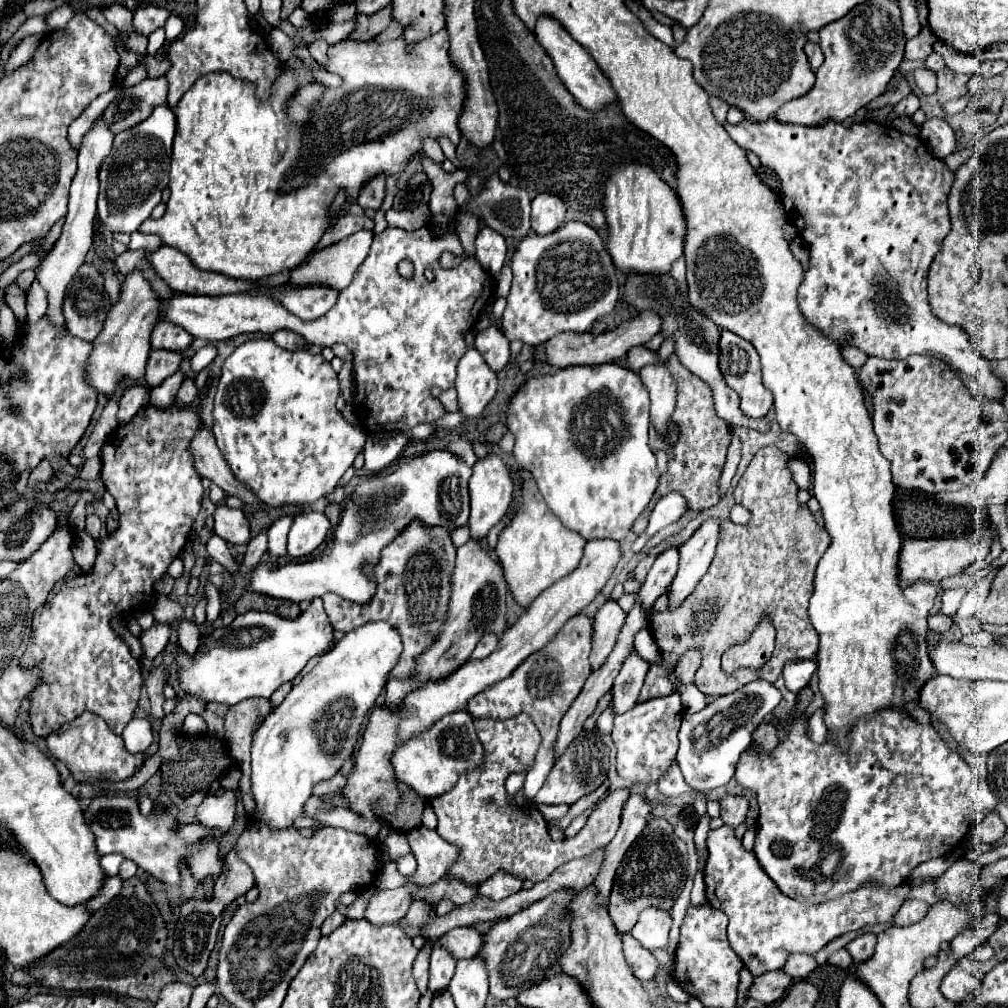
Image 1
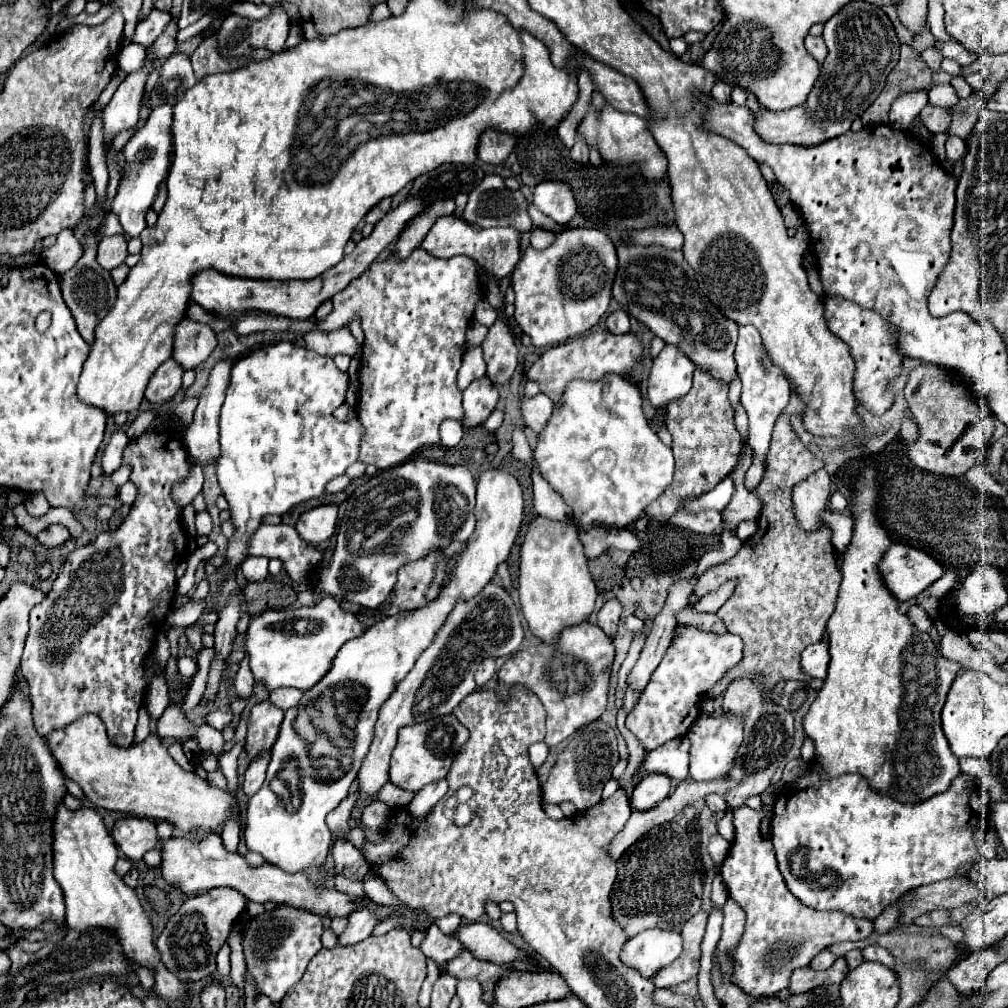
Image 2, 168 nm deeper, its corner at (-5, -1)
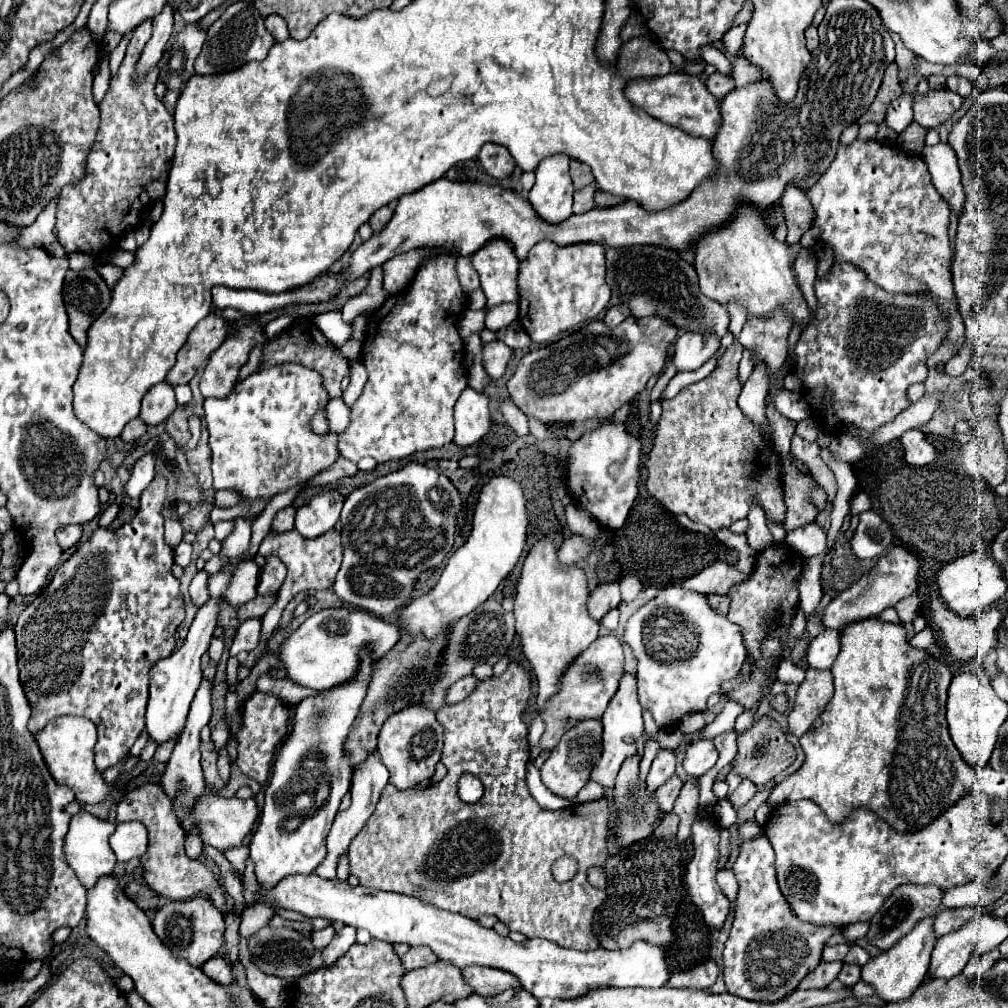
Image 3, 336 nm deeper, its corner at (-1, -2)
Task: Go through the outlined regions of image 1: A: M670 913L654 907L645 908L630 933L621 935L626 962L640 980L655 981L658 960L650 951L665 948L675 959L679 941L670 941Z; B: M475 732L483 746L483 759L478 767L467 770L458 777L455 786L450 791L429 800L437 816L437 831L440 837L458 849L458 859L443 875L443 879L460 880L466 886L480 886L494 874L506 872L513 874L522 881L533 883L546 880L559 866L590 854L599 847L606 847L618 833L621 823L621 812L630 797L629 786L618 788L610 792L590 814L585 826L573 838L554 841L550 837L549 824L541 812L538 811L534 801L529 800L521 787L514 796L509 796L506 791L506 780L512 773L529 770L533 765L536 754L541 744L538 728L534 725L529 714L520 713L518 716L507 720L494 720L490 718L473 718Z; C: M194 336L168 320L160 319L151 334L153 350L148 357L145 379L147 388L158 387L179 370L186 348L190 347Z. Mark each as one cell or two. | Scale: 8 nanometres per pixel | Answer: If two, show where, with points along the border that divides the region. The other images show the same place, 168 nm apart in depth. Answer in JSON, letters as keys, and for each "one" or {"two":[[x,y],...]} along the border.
{"A":{"two":[[630,933],[641,947],[649,951]]},"B":"one","C":{"two":[[153,349],[169,349],[180,353]]}}

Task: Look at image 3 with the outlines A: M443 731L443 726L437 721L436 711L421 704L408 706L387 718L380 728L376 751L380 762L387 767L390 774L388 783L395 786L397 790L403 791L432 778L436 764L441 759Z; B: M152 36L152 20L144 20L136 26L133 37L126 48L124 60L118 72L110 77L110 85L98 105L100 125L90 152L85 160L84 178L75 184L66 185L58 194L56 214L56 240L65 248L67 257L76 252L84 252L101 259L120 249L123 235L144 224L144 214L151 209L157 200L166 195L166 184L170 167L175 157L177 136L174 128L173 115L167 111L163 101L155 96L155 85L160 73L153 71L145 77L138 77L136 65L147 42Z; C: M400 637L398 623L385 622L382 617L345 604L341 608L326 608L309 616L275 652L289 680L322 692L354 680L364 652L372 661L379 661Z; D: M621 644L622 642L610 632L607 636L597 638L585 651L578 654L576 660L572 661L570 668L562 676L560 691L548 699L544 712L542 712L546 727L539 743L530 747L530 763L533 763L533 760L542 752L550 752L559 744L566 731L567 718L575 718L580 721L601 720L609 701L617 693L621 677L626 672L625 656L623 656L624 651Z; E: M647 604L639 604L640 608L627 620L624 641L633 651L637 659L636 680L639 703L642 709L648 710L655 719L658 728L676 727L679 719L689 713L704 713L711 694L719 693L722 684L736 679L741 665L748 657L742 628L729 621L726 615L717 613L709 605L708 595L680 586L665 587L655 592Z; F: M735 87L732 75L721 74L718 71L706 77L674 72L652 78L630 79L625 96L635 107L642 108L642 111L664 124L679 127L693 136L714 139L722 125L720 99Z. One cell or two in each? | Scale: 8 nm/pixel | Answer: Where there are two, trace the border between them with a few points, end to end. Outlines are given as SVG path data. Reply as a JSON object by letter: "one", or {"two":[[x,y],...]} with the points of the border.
{"A":"one","B":"one","C":"one","D":"one","E":"one","F":{"two":[[703,77],[706,89],[719,99]]}}

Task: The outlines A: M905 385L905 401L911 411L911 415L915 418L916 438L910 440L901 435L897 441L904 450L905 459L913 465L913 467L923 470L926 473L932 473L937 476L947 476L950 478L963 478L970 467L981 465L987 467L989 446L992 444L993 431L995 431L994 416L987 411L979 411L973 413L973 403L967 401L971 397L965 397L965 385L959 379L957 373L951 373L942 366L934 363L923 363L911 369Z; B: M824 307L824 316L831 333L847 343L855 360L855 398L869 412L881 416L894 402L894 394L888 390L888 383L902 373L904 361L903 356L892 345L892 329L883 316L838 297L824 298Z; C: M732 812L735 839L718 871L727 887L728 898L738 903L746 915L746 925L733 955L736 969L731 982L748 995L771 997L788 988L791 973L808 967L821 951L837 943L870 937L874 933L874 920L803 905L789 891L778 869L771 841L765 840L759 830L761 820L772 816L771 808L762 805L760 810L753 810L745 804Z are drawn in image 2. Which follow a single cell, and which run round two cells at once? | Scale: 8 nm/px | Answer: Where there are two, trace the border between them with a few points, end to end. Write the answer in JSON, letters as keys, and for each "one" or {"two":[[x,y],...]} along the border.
{"A":"one","B":"one","C":"one"}

